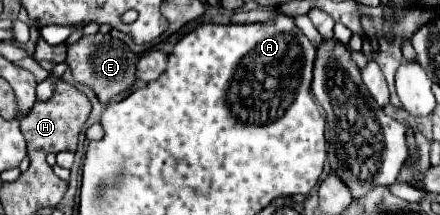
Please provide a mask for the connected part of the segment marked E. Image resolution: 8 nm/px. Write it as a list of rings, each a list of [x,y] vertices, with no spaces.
[[[91,34],[91,36],[83,36],[79,42],[69,46],[69,54],[67,54],[67,64],[69,70],[73,74],[73,78],[83,84],[89,86],[101,104],[107,104],[113,96],[129,90],[135,84],[135,74],[137,74],[137,60],[139,56],[129,50],[121,40],[113,40],[111,34]]]

